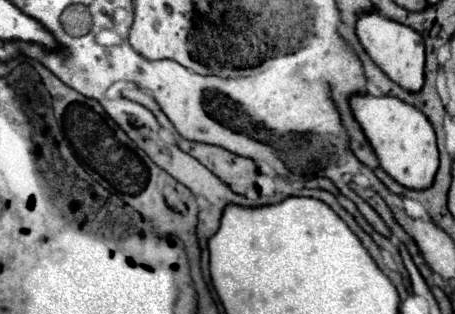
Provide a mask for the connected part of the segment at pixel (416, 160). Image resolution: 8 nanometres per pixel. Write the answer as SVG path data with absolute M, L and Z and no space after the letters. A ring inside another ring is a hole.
M352 94L350 108L360 124L364 136L368 138L380 166L402 186L422 190L432 184L438 168L438 148L434 128L428 118L410 104L396 96L372 96L372 94Z

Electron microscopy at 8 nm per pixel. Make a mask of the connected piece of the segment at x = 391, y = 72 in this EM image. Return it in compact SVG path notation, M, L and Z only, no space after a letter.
M378 10L362 12L356 18L356 36L366 50L366 54L374 60L374 64L396 84L410 92L418 92L424 84L424 40L410 26L394 22L382 16Z

